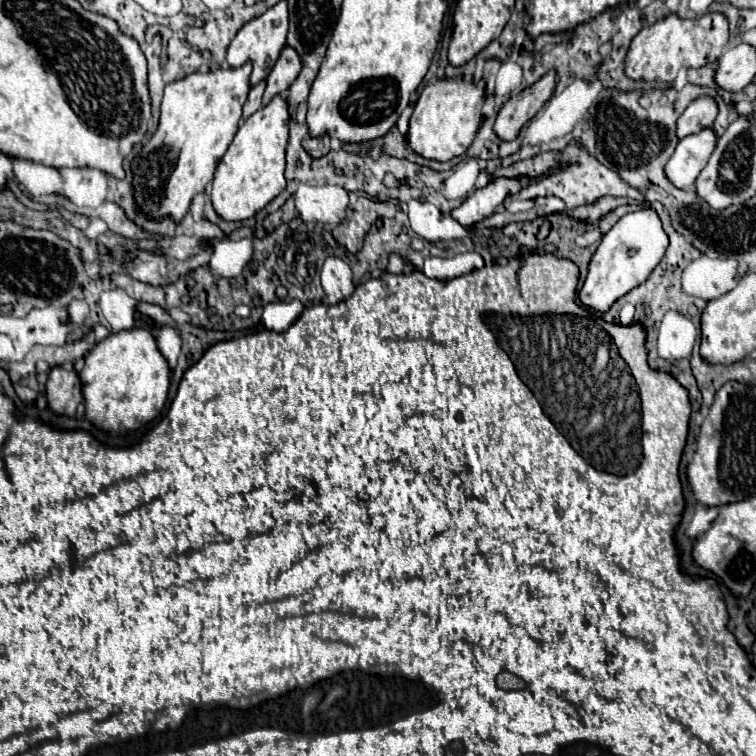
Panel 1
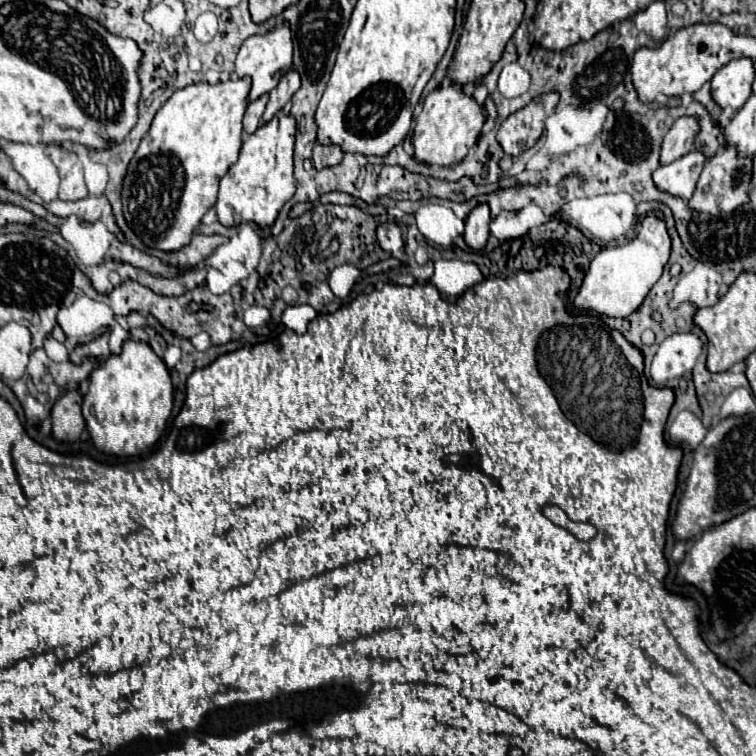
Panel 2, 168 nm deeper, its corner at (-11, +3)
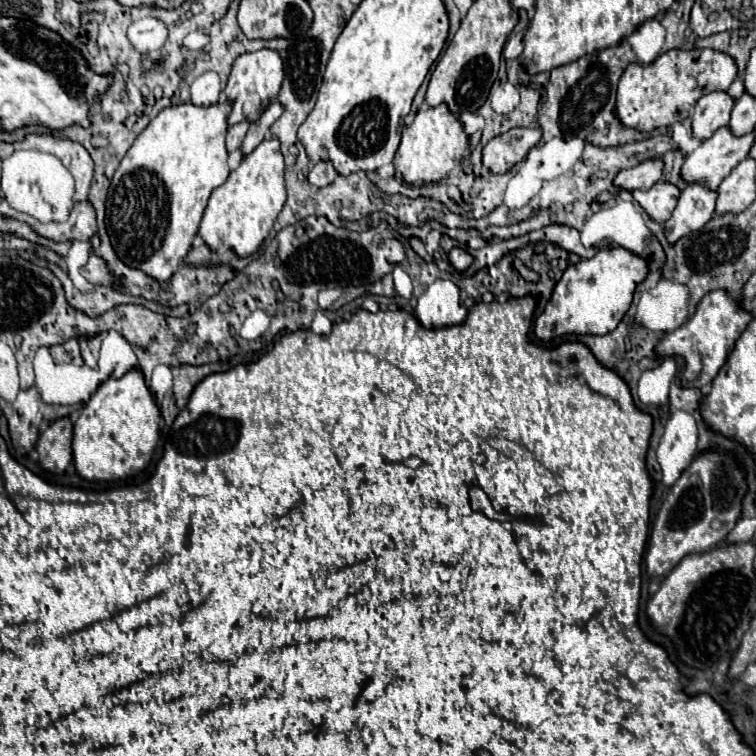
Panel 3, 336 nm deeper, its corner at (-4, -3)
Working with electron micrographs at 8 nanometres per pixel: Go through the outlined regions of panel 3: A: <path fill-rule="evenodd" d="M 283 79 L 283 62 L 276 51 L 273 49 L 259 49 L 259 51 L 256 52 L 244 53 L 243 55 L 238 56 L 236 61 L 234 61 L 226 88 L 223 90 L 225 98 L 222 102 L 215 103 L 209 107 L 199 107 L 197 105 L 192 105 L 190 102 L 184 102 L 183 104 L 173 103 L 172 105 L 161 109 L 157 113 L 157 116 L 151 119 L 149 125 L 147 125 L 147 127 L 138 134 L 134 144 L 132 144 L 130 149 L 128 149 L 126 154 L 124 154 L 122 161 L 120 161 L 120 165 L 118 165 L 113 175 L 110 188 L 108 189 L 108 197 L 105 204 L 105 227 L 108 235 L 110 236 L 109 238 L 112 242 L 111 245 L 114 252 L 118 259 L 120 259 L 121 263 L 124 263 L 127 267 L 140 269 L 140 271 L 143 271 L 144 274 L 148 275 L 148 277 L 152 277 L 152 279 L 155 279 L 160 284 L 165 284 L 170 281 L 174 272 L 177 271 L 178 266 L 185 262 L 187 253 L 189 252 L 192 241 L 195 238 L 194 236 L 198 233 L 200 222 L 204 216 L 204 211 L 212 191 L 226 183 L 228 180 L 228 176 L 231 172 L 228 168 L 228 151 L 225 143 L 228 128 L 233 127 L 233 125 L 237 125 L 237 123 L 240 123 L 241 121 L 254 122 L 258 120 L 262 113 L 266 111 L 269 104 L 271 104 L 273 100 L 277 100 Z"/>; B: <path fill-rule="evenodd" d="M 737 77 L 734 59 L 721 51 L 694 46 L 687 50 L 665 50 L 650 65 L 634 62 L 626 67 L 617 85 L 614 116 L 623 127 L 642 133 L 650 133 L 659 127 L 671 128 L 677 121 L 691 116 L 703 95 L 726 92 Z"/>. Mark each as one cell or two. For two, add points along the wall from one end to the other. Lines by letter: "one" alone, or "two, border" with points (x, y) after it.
A: two, border (224, 99), (231, 105), (226, 120), (228, 127)
B: one

